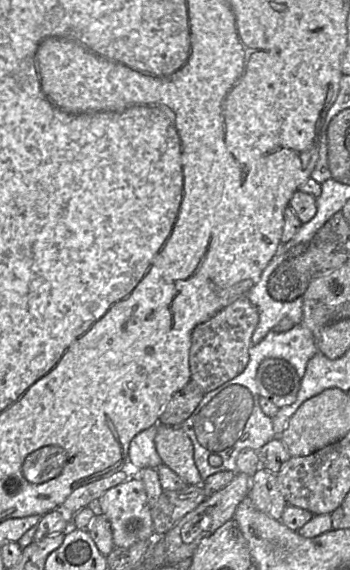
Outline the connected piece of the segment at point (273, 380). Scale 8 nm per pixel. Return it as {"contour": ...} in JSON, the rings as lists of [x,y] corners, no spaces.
{"contour":[[[268,358],[258,367],[257,383],[260,397],[268,398],[280,409],[296,400],[301,378],[287,361]]]}

